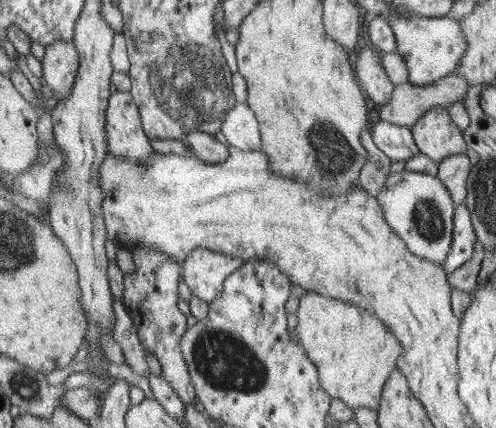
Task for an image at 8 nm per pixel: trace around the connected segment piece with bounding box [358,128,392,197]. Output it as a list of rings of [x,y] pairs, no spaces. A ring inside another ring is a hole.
[[[365,128],[361,132],[360,142],[368,151],[368,160],[360,170],[358,184],[370,195],[376,197],[384,188],[384,184],[391,174],[390,164],[392,160],[374,144],[371,132],[368,132],[368,129]]]

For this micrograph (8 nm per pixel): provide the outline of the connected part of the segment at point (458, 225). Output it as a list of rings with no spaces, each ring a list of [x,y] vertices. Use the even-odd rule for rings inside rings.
[[[464,203],[456,205],[453,220],[452,247],[450,247],[444,263],[441,264],[448,275],[458,270],[458,267],[464,265],[472,257],[476,241],[477,236],[468,208]]]

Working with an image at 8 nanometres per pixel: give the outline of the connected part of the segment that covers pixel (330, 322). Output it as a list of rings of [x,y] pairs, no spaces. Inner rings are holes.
[[[308,290],[300,298],[296,332],[308,359],[316,365],[320,386],[346,406],[376,411],[388,376],[397,370],[403,348],[378,316],[350,302]]]

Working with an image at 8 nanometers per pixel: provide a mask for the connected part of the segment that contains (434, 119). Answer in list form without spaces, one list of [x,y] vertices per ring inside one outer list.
[[[432,107],[426,111],[416,124],[411,127],[414,142],[422,154],[429,156],[434,162],[439,163],[444,158],[457,154],[465,154],[468,148],[463,131],[450,119],[446,107]]]

